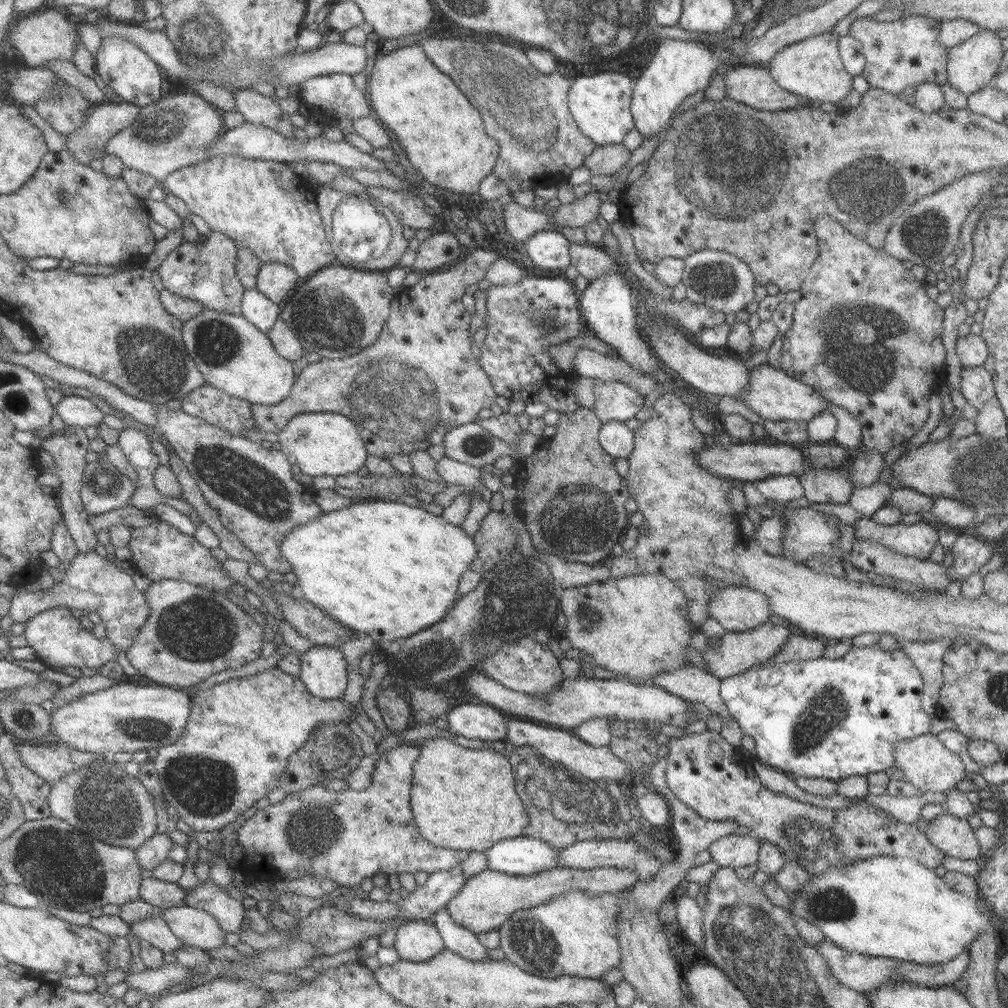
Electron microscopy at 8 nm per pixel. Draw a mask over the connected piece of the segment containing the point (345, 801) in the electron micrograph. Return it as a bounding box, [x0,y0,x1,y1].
[235,741,466,888]

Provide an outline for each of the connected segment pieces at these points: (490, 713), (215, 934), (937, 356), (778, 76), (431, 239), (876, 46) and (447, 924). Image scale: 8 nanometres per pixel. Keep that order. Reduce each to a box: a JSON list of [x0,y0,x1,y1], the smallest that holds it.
[[445,704,506,741],[160,906,223,951],[779,216,945,454],[767,28,852,105],[411,228,461,275],[848,15,948,96],[434,908,488,961]]

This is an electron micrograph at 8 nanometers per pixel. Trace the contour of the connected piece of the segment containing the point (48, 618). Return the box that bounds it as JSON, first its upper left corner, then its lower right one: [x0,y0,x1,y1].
[24,607,118,670]

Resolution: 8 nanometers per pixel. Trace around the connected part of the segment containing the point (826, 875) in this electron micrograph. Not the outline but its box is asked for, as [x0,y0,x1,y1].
[788,856,984,965]

